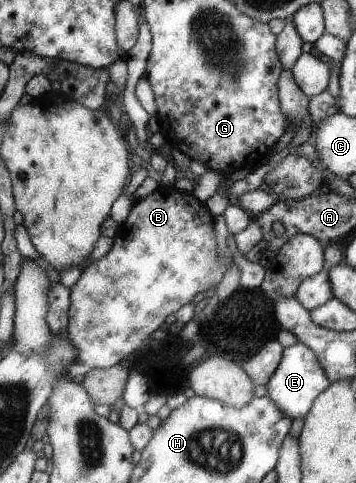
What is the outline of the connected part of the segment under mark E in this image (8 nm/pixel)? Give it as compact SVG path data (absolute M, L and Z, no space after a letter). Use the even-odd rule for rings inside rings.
M297 341L296 344L285 348L281 364L266 384L266 396L271 398L275 402L275 406L279 406L279 410L283 410L283 414L287 414L287 418L291 418L293 421L295 418L305 418L305 415L313 406L315 398L330 383L330 377L326 374L325 368L315 351L311 350L311 347L307 346L306 343Z

